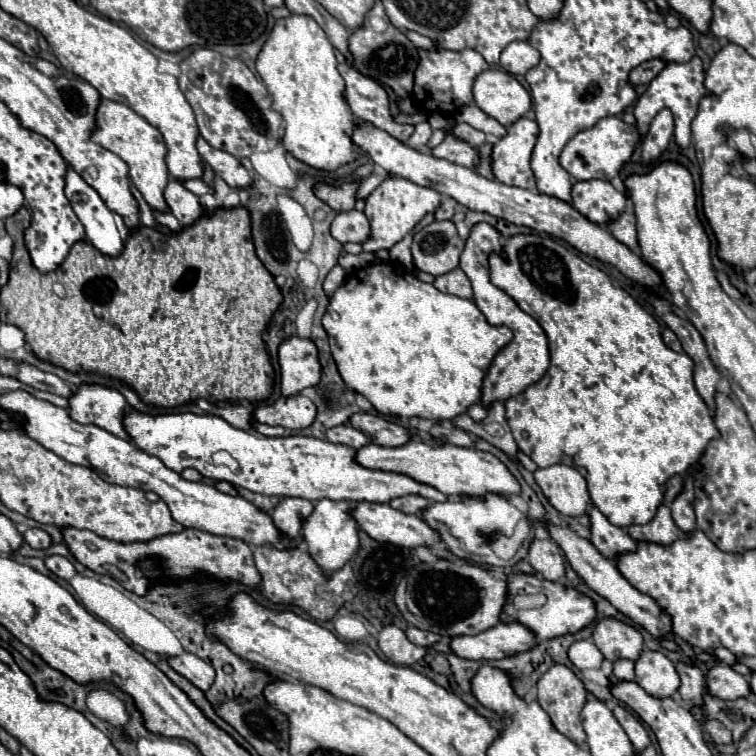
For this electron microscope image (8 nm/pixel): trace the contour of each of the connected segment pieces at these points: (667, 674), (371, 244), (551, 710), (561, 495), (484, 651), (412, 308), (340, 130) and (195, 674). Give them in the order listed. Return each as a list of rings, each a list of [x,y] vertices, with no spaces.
[[[642,651],[634,665],[636,665],[634,681],[652,697],[658,699],[672,697],[672,693],[680,685],[674,663],[660,651]]]
[[[388,177],[384,179],[368,197],[366,197],[366,217],[370,221],[370,235],[362,243],[364,251],[380,251],[380,249],[390,249],[394,243],[398,243],[408,231],[416,227],[416,223],[426,215],[432,213],[440,207],[442,197],[438,191],[420,187],[408,179],[402,177]]]
[[[554,665],[538,681],[538,703],[540,703],[540,707],[550,715],[554,729],[558,733],[566,735],[576,745],[582,745],[586,741],[586,733],[584,733],[582,721],[580,721],[580,709],[586,703],[586,695],[588,693],[586,693],[582,681],[564,665]]]
[[[550,465],[536,469],[534,479],[550,505],[566,517],[584,515],[590,503],[586,479],[568,465]]]
[[[498,623],[478,635],[452,637],[450,641],[450,649],[458,657],[474,661],[504,659],[534,645],[534,633],[520,623]]]
[[[380,261],[380,263],[372,263],[372,267],[364,267],[356,273],[350,275],[350,279],[340,285],[332,295],[330,295],[330,303],[328,309],[322,317],[322,325],[328,333],[328,341],[330,341],[330,349],[332,349],[332,357],[336,361],[336,367],[344,379],[344,383],[354,389],[356,393],[364,395],[378,413],[382,415],[396,415],[396,417],[422,417],[422,419],[432,419],[432,421],[440,421],[440,419],[454,419],[456,415],[464,413],[472,403],[480,401],[480,387],[482,387],[482,379],[494,359],[494,355],[512,339],[512,331],[504,325],[494,327],[486,321],[486,317],[482,315],[482,311],[476,307],[474,301],[470,299],[462,299],[456,295],[448,295],[442,293],[438,289],[434,289],[434,285],[430,283],[422,283],[420,279],[414,277],[414,273],[410,271],[402,271],[402,267],[390,263],[390,261]]]
[[[290,13],[286,19],[276,19],[256,59],[256,71],[274,97],[272,107],[286,123],[282,135],[284,149],[310,167],[330,171],[356,159],[360,153],[350,141],[354,115],[342,97],[344,81],[336,65],[334,47],[326,33],[310,15],[298,13]]]
[[[184,651],[178,657],[170,657],[168,663],[170,663],[170,667],[174,671],[184,675],[188,681],[192,681],[202,691],[208,691],[210,685],[214,683],[214,669],[212,669],[212,665],[208,665],[206,661],[202,661],[194,653]]]

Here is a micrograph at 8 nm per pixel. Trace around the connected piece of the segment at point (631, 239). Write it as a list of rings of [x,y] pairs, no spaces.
[[[626,209],[622,213],[622,217],[616,217],[616,219],[608,221],[606,227],[626,247],[630,247],[630,249],[636,249],[638,247],[638,239],[636,239],[636,219],[634,219],[634,213],[630,209]]]

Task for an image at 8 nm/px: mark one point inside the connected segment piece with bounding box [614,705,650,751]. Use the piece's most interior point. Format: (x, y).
(636, 733)

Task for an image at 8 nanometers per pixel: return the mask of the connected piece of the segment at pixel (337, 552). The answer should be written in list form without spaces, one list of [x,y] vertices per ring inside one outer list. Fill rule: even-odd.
[[[322,499],[316,503],[312,515],[304,521],[302,537],[308,543],[308,553],[316,561],[316,565],[324,571],[324,575],[332,575],[334,571],[342,569],[360,549],[358,543],[358,525],[348,513],[346,501],[330,501]]]

